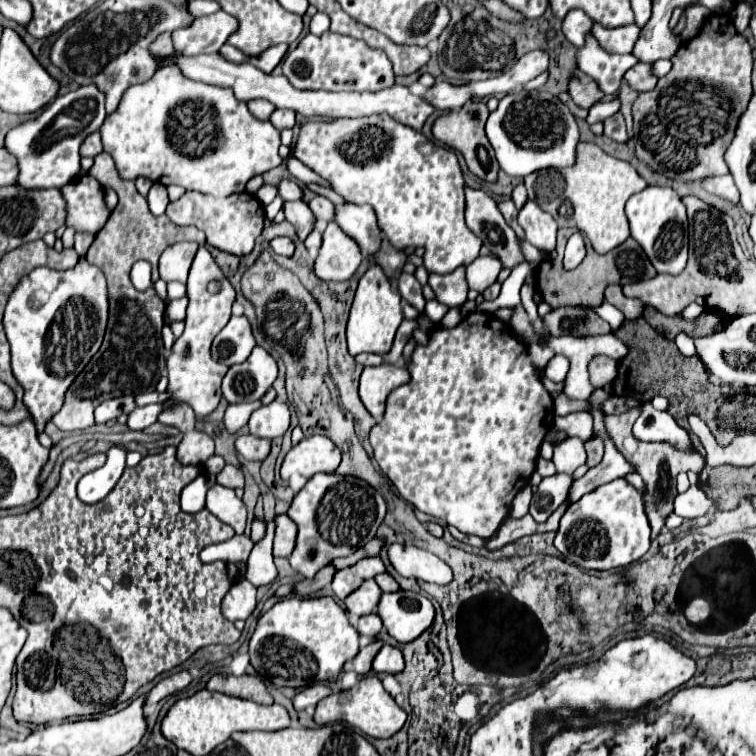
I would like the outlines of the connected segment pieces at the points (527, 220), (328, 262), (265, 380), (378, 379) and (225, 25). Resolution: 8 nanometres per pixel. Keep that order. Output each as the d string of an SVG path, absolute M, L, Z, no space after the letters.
M528 201L518 215L518 223L526 231L526 241L538 247L540 251L554 251L556 249L556 233L558 225L554 217L542 211L534 201Z
M330 223L324 231L320 255L314 265L316 277L322 281L348 281L362 263L360 249L336 223Z
M254 347L254 351L244 363L232 365L228 369L222 381L224 399L228 403L256 401L272 387L276 377L278 367L272 355L262 347Z
M382 363L378 367L364 367L360 377L360 399L376 421L384 417L384 403L392 389L408 383L408 369L402 365Z
M218 11L208 17L200 17L192 25L184 29L176 29L172 33L174 51L190 57L216 53L226 43L230 33L234 33L236 29L238 29L236 17L224 11Z

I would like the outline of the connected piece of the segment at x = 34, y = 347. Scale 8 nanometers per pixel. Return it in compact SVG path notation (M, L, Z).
M79 259L78 265L68 271L54 271L48 267L38 267L28 273L14 293L8 299L4 313L4 329L10 341L12 351L12 371L14 377L24 387L24 403L30 409L32 421L36 423L38 433L44 431L44 425L50 417L62 407L64 393L76 375L86 367L92 355L100 349L108 325L108 287L104 273L90 265L86 259Z

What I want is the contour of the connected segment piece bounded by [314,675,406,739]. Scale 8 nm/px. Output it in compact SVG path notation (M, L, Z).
M368 675L362 681L358 681L352 689L332 693L324 701L320 701L320 705L316 707L316 713L314 713L314 721L318 725L330 723L330 721L344 721L344 723L358 727L368 737L388 739L388 737L396 735L402 729L402 725L406 723L406 711L402 707L398 707L394 697L382 687L382 681L376 675Z

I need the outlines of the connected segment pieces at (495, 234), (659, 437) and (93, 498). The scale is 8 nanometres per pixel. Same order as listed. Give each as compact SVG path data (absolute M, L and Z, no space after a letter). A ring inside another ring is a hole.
M466 187L466 225L502 261L504 269L512 271L526 263L522 241L504 221L496 201L486 191Z
M650 403L642 405L642 415L634 423L634 437L640 441L668 443L682 453L694 451L690 433L682 429L672 415L666 411L656 411Z
M112 447L108 449L108 459L104 463L104 467L86 473L80 483L78 483L78 497L84 503L98 503L102 501L112 487L118 483L122 471L126 469L126 451L120 447Z

